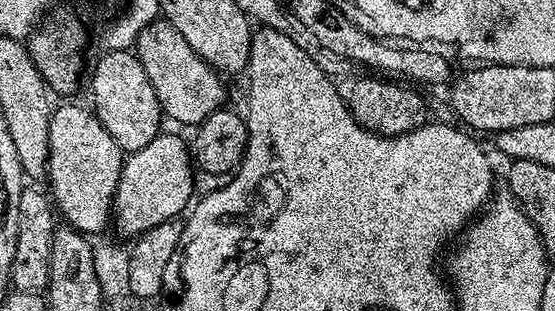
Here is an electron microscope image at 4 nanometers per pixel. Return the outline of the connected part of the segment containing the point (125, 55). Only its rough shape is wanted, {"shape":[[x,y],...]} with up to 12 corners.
{"shape":[[132,50],[91,67],[96,119],[125,155],[162,133],[154,84]]}

